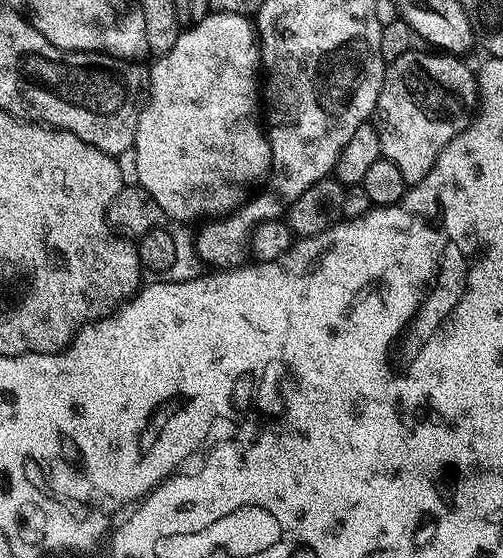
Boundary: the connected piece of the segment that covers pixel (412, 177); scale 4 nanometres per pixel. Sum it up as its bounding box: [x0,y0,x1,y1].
[376,50,480,187]

